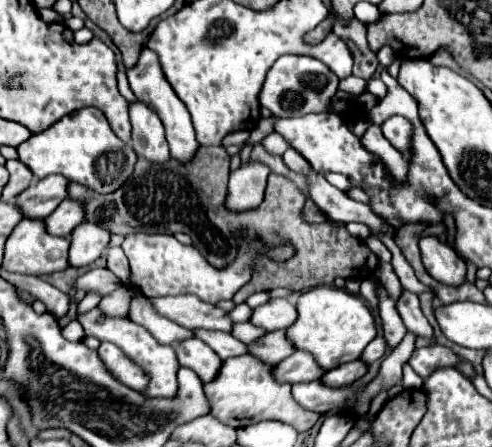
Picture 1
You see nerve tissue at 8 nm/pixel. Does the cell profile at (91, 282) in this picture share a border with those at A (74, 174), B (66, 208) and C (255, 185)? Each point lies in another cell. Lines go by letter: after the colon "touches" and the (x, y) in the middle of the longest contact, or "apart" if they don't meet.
A: apart
B: apart
C: apart

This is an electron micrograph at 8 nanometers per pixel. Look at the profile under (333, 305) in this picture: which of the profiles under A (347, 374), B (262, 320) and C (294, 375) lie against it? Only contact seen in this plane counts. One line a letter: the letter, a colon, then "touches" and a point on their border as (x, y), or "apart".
A: touches (341, 364)
B: touches (296, 317)
C: touches (313, 358)

